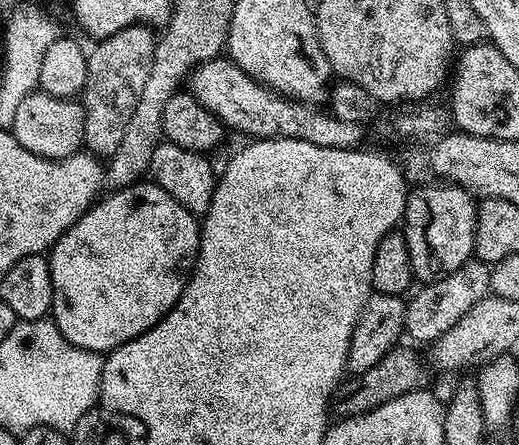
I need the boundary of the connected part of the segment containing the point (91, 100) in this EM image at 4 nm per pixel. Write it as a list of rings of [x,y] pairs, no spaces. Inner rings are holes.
[[[140,24],[121,28],[121,32],[113,32],[113,36],[98,39],[94,43],[95,47],[90,47],[85,88],[81,95],[85,112],[83,145],[100,160],[111,159],[124,139],[138,97],[144,91],[145,80],[149,79],[156,41],[156,31],[150,25]]]

